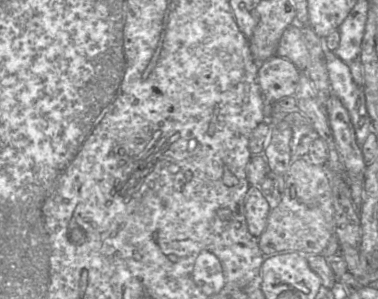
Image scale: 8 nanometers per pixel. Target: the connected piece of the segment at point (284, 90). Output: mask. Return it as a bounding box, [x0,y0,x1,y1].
[258,55,300,108]

